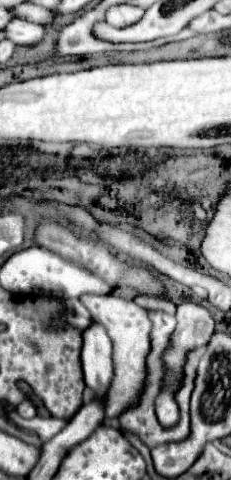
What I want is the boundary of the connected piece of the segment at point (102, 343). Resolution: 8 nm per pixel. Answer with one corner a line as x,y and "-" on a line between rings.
96,321
90,323
88,329
82,331
82,371
84,381
90,389
102,395
112,377
112,341
102,325

